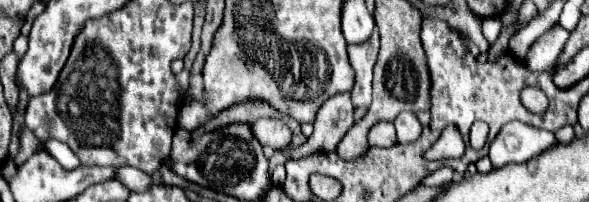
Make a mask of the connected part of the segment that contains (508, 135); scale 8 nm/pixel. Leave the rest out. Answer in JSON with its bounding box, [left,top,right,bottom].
[490,122,554,168]

